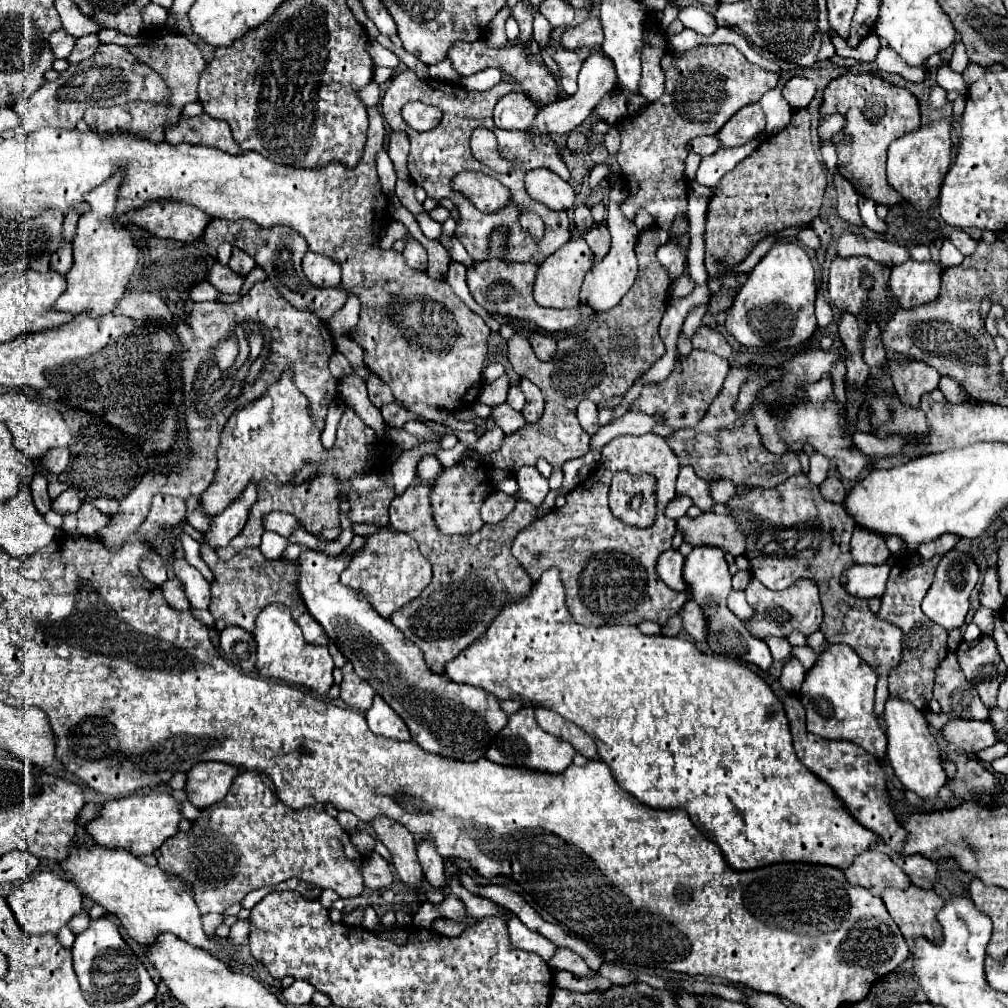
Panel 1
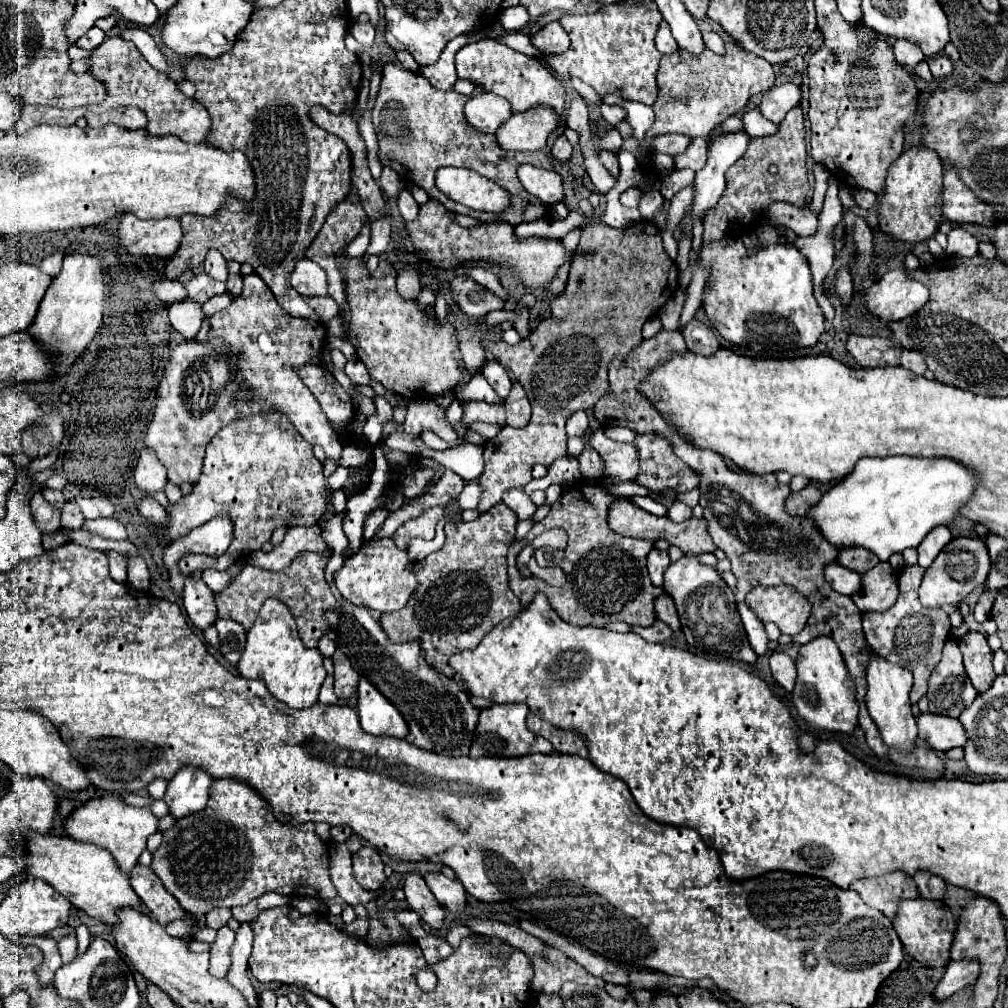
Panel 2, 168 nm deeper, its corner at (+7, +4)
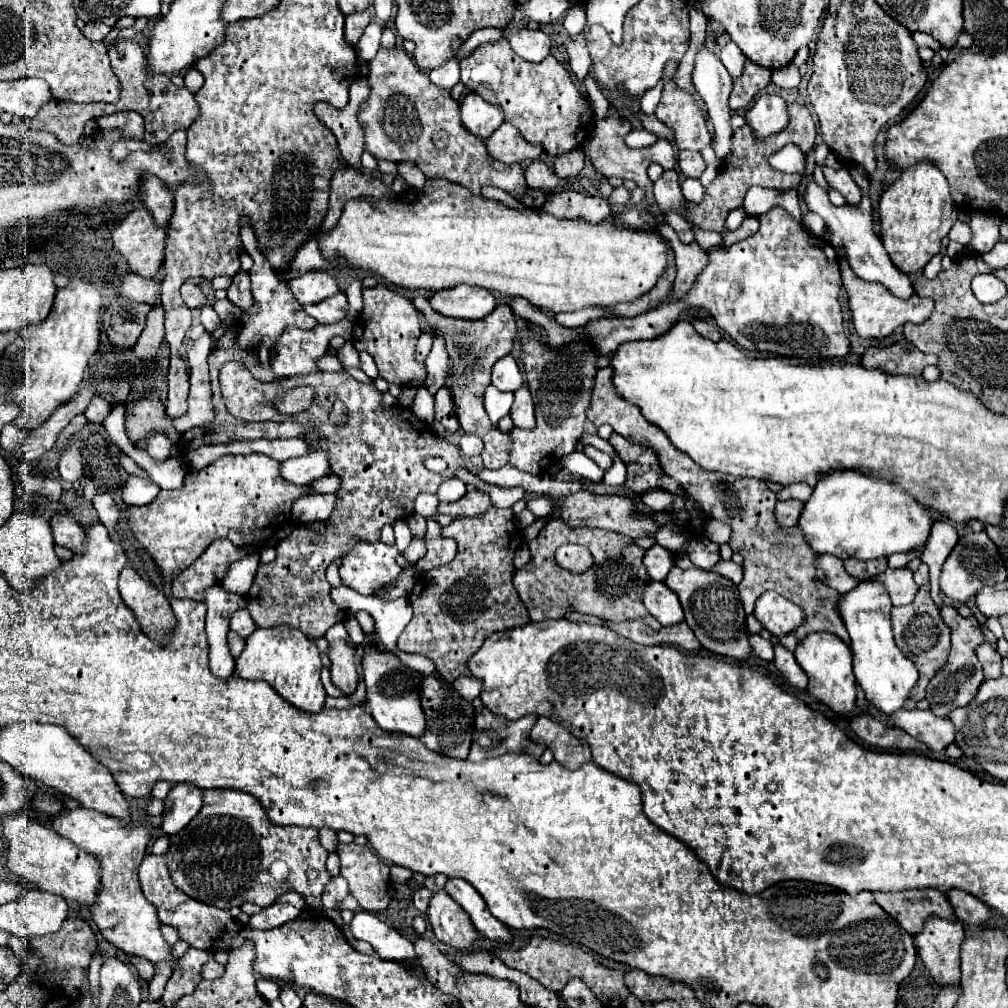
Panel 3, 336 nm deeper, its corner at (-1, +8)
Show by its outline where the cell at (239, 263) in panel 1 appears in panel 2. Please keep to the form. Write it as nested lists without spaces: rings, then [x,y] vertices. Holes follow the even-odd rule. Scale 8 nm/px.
[[[230,261],[228,263],[228,281],[226,281],[226,289],[232,295],[240,295],[242,291],[242,275],[240,275],[240,263]]]

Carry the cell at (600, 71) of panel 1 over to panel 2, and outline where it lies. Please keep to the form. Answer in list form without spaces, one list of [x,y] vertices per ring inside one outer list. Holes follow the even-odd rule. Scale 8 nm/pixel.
[[[538,105],[524,113],[514,113],[500,129],[496,139],[506,151],[538,151],[546,145],[550,133],[560,125],[560,113],[552,107]]]

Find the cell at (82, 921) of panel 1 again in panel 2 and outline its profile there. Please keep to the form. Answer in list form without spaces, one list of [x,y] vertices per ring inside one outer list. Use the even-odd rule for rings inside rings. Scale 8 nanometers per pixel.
[[[66,925],[66,929],[68,929],[68,933],[58,941],[58,949],[60,949],[60,955],[62,955],[64,963],[72,961],[76,957],[76,947],[78,947],[78,943],[76,943],[76,929],[70,927],[70,925]]]

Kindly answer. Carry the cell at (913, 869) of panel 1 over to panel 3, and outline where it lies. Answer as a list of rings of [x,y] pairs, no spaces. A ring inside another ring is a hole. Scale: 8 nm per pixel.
[[[952,889],[948,895],[946,895],[956,911],[956,917],[966,923],[966,925],[982,925],[986,921],[992,919],[992,911],[988,905],[980,903],[976,897],[964,893],[964,891],[958,891],[958,889]]]

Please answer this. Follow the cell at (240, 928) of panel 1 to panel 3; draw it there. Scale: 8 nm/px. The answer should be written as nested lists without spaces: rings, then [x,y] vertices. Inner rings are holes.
[[[208,961],[202,969],[202,977],[208,979],[208,981],[214,981],[214,979],[222,977],[222,973],[224,973],[224,967],[220,967],[216,961]]]

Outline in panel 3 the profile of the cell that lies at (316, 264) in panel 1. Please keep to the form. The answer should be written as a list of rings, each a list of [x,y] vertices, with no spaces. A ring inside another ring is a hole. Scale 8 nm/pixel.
[[[324,271],[304,273],[304,275],[288,281],[288,287],[290,287],[290,291],[294,293],[294,297],[298,299],[300,305],[320,303],[320,301],[332,297],[334,293],[338,293],[336,281]]]

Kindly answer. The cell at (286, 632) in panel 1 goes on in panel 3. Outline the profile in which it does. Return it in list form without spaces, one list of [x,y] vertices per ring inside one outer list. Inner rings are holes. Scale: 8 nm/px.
[[[278,625],[270,629],[256,629],[248,639],[242,655],[236,659],[236,673],[242,679],[260,679],[272,685],[272,689],[284,697],[290,705],[308,711],[318,713],[324,707],[326,691],[320,681],[320,653],[316,645],[300,633],[300,629],[292,629],[288,625]]]

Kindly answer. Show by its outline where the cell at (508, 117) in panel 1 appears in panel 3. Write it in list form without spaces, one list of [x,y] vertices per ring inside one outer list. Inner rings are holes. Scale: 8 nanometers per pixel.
[[[468,93],[460,101],[460,109],[462,109],[460,113],[462,125],[480,139],[488,139],[504,121],[500,105],[490,105],[476,93]]]

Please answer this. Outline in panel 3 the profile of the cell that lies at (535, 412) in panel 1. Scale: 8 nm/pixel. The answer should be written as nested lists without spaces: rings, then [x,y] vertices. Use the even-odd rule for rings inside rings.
[[[520,387],[514,393],[514,403],[510,409],[510,417],[514,421],[514,427],[520,429],[534,429],[536,419],[534,419],[534,403],[530,397],[530,391],[526,387]]]

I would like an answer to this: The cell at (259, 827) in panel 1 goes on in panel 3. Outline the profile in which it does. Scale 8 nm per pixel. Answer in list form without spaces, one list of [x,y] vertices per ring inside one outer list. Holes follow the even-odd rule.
[[[210,789],[204,793],[204,807],[200,813],[178,833],[170,837],[170,849],[166,853],[170,877],[174,885],[206,905],[220,909],[240,907],[242,903],[256,903],[260,907],[272,905],[282,893],[296,891],[304,897],[312,909],[322,907],[322,891],[330,881],[326,871],[328,851],[318,841],[318,831],[312,827],[278,827],[268,821],[262,805],[248,793],[232,789]]]

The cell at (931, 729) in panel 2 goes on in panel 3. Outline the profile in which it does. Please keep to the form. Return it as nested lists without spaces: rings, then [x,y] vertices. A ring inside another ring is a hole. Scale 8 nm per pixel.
[[[900,709],[900,713],[892,713],[890,725],[904,729],[910,737],[928,745],[934,753],[944,753],[944,749],[954,743],[952,721],[948,721],[948,717],[936,717],[930,711]]]

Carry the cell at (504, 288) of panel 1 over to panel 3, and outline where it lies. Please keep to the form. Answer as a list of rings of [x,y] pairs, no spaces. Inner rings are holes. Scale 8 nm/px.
[[[458,285],[454,289],[434,293],[430,297],[430,305],[436,313],[446,317],[482,319],[494,309],[496,301],[494,301],[494,295],[482,287]]]

